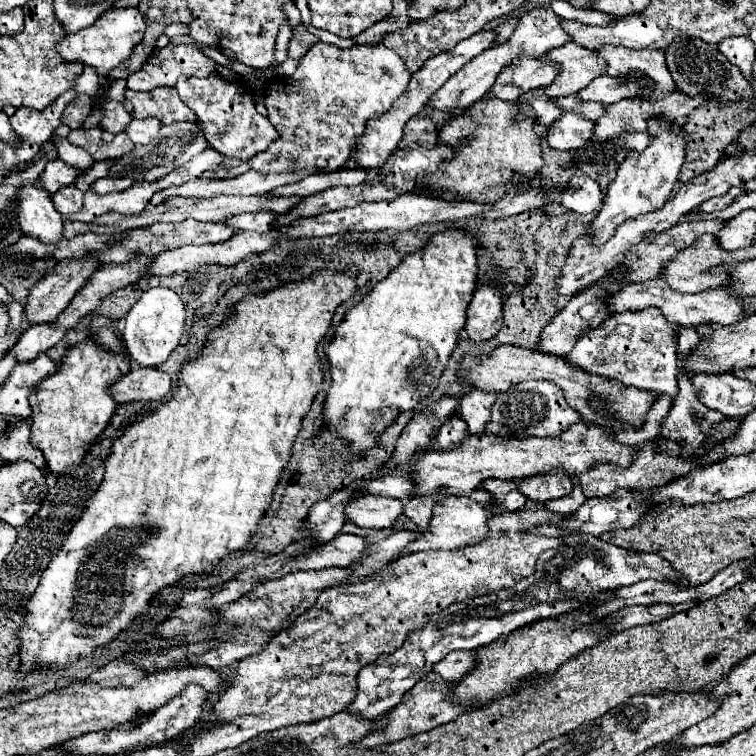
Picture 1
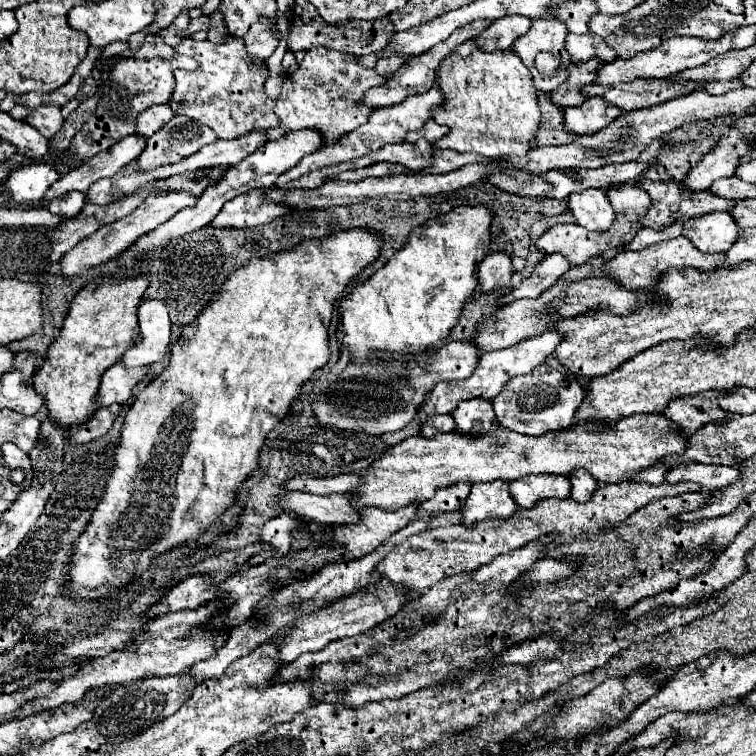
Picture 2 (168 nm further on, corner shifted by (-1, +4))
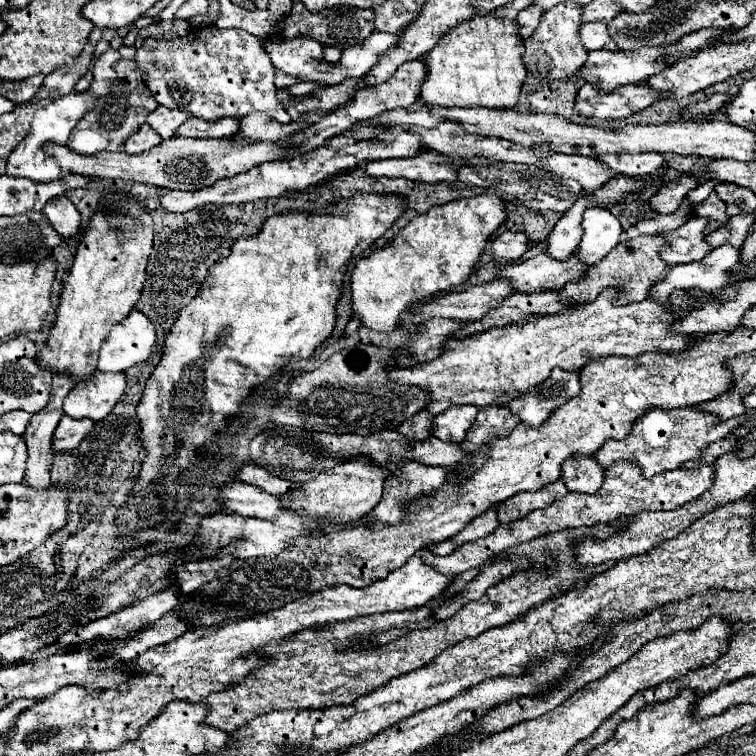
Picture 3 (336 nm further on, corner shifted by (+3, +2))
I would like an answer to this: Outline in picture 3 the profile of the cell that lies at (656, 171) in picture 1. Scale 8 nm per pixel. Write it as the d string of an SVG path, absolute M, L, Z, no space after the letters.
M577 250L563 262L541 252L525 262L507 264L501 270L501 278L513 280L517 292L539 292L543 288L563 288L567 282L583 278L589 268L577 258Z

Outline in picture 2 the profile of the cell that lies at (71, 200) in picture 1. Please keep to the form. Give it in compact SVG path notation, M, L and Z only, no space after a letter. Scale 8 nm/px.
M69 192L69 194L63 194L63 196L55 198L55 200L51 200L47 208L49 208L51 214L57 214L57 216L67 220L67 218L77 216L79 210L83 208L83 204L85 204L85 194Z

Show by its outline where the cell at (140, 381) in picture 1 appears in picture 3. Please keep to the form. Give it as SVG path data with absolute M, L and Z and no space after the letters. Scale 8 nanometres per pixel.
M95 372L87 384L77 384L65 398L65 414L71 418L103 420L125 392L127 376L123 372Z

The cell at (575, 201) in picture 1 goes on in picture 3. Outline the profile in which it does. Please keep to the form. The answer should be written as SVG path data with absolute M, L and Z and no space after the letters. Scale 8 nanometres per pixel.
M587 208L583 214L583 238L579 258L585 264L601 262L621 240L621 222L607 208Z

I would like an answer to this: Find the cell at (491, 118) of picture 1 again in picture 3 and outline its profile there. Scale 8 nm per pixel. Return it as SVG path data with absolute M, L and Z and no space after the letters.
M475 16L459 24L429 50L423 60L429 60L429 84L421 88L423 102L431 106L463 106L463 108L499 108L513 110L519 102L523 82L527 78L521 56L523 40L517 36L513 20L497 20L495 16Z

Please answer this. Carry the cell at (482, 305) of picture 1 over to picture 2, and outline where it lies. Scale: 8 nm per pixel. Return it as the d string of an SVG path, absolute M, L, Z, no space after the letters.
M491 252L479 264L479 282L483 286L483 292L505 290L509 286L511 274L511 254L507 252Z

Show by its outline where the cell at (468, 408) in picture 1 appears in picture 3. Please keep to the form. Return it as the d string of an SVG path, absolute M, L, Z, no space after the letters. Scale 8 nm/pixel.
M469 404L447 408L445 412L441 412L439 416L433 418L433 422L437 426L435 436L449 444L461 444L461 440L465 440L465 436L467 436L467 430L473 426L477 412L479 412L479 408L473 408Z

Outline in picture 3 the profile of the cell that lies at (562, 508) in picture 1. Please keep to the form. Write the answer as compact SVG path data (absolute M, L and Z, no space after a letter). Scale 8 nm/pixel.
M577 456L577 460L567 460L563 464L561 478L571 492L581 494L593 494L603 484L603 472L597 468L593 456Z

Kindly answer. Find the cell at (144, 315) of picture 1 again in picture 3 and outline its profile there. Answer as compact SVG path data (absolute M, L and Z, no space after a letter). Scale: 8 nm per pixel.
M133 310L125 322L117 324L105 340L97 370L101 372L125 372L127 368L145 362L157 344L157 328L155 324L141 312Z

